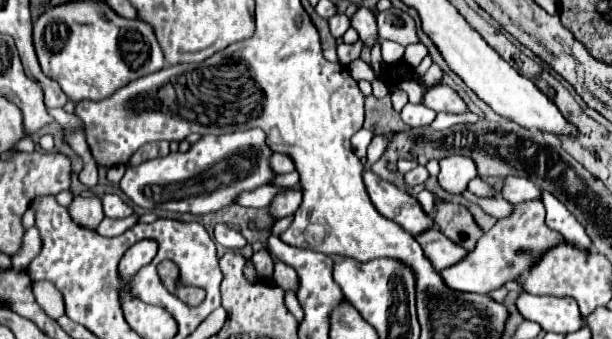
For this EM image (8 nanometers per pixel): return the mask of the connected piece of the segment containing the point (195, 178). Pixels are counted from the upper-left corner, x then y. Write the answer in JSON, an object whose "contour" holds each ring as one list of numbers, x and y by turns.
{"contour":[[260,128,224,136,204,136,192,144,188,152,146,160,140,166,128,166,120,180,120,188,136,206,146,210,210,214,234,204,240,192,268,184,274,178,270,156,272,150,268,150]]}

